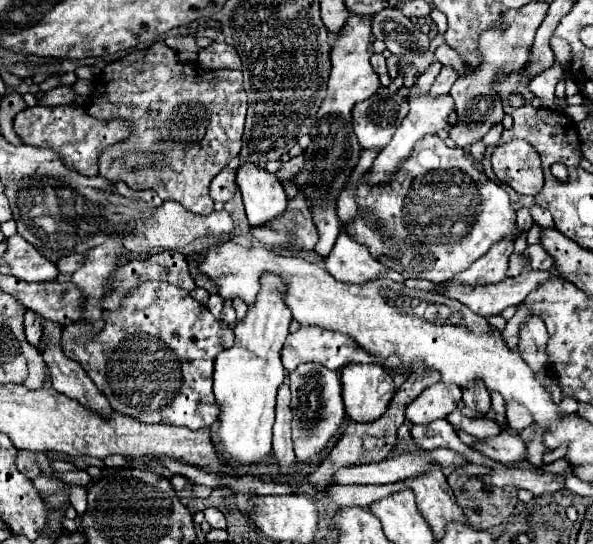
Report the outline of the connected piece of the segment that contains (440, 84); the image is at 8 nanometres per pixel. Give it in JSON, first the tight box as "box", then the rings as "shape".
{"box":[429,68,457,96],"shape":[[[443,68],[443,70],[439,72],[439,76],[435,78],[435,82],[433,82],[433,86],[431,86],[431,90],[429,90],[429,96],[447,94],[455,80],[457,80],[457,72],[455,72],[453,68]]]}

